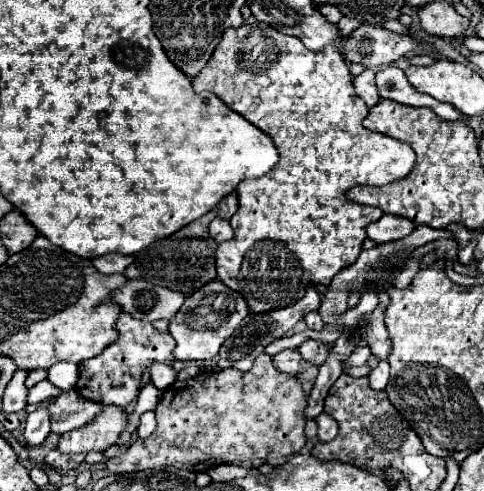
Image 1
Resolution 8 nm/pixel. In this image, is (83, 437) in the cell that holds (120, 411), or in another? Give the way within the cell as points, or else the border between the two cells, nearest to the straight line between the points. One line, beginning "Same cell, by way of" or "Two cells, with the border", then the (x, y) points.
Same cell, by way of (103, 426)

